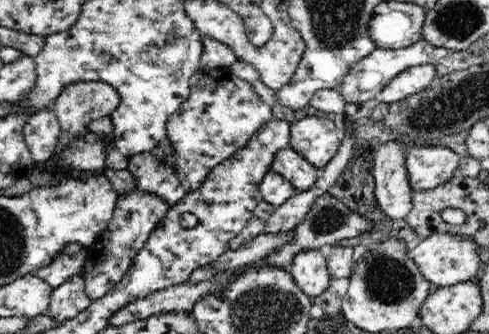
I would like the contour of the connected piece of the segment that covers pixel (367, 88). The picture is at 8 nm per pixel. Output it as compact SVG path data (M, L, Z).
M423 39L401 49L385 50L376 47L369 55L362 57L349 69L349 73L345 75L343 84L337 87L337 91L348 105L375 103L378 100L379 93L402 70L417 65L425 65L428 62L429 65L437 66L437 69L441 67L443 73L445 71L453 73L453 71L463 71L463 69L469 67L467 61L465 61L467 57L471 57L471 51L467 51L467 49L461 50L461 53L455 53L455 51L449 51L447 48L429 44Z

